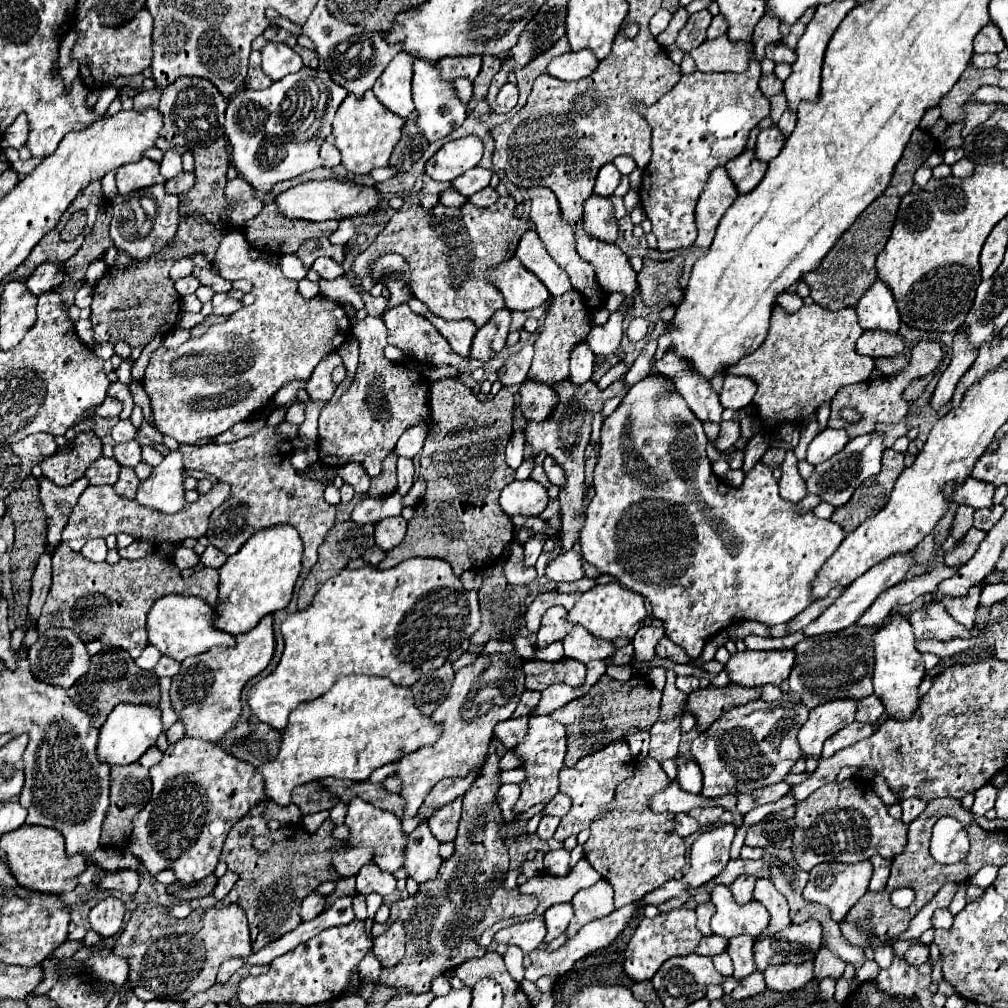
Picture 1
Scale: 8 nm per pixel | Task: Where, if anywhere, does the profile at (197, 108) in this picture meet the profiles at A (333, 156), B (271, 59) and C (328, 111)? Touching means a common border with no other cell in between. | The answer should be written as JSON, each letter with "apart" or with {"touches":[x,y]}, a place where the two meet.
{"A":"apart","B":"apart","C":{"touches":[224,119]}}

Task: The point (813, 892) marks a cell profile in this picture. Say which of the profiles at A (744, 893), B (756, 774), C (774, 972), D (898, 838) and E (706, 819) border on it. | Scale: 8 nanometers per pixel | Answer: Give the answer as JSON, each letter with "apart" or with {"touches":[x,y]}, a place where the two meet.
{"A":"apart","B":"apart","C":"apart","D":{"touches":[838,862]},"E":"apart"}

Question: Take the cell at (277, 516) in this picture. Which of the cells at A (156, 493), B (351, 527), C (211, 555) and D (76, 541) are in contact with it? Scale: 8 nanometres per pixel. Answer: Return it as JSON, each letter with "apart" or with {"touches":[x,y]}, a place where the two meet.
{"A":{"touches":[182,457]},"B":{"touches":[320,545]},"C":{"touches":[218,549]},"D":{"touches":[219,504]}}

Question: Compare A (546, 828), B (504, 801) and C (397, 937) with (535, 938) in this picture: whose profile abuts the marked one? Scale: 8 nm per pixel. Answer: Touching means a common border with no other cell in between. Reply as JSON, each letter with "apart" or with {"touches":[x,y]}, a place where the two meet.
{"A":"apart","B":"apart","C":"apart"}

